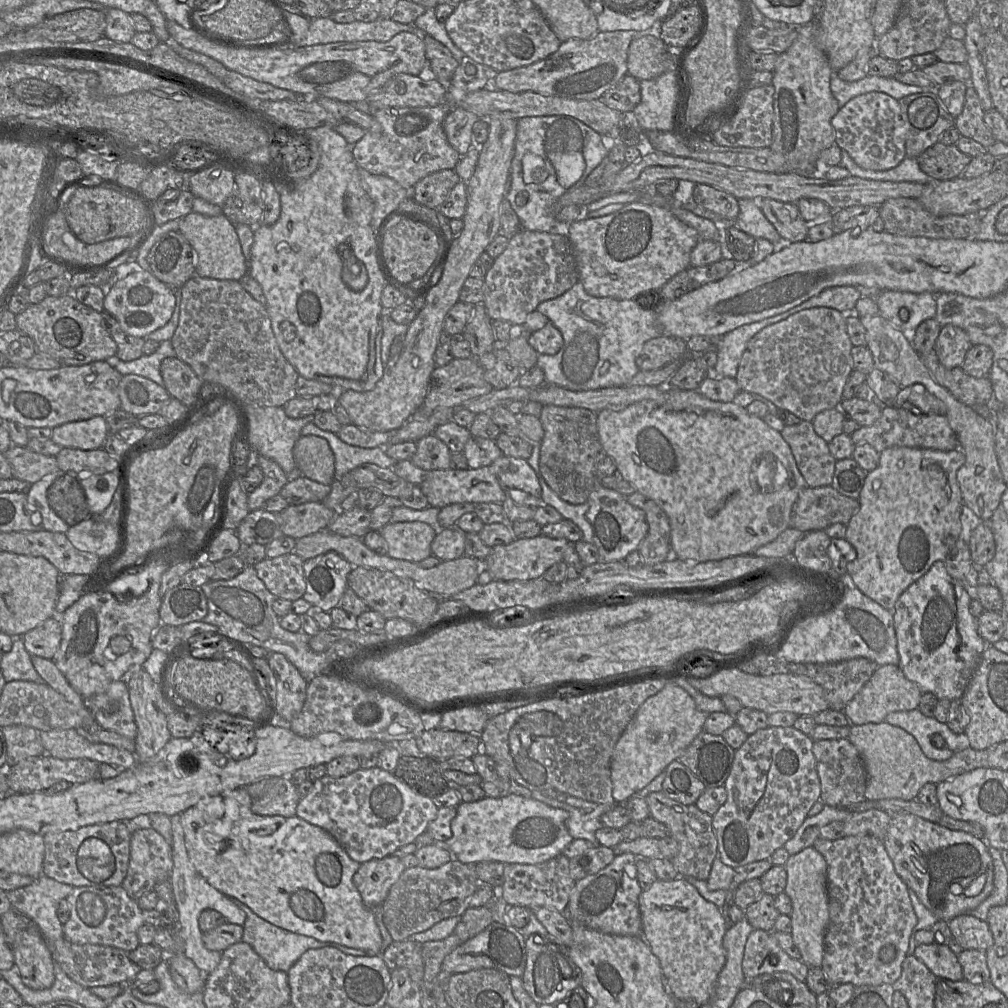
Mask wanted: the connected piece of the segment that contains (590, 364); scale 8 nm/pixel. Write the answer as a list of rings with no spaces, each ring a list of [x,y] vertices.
[[[578,281],[564,294],[541,302],[537,311],[549,318],[564,340],[557,354],[538,355],[537,366],[543,370],[546,383],[574,391],[628,385],[640,370],[636,359],[645,342],[663,334],[657,306],[653,309],[647,301],[655,300],[655,296],[645,298],[618,300],[594,297]]]

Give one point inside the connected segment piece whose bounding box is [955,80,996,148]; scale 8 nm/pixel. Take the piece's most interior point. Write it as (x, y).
(970, 123)

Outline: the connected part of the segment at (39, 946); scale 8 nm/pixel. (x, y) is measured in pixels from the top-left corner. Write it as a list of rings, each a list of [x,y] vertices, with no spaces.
[[[40,930],[39,933],[23,931],[20,945],[12,951],[14,964],[27,987],[44,990],[53,985],[54,961]]]

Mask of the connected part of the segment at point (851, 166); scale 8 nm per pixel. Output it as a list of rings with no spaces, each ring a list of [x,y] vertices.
[[[842,150],[840,166],[846,168],[851,176],[884,182],[917,182],[924,185],[934,180],[924,173],[916,158],[905,157],[899,165],[889,170],[876,171],[860,167],[849,154]]]

